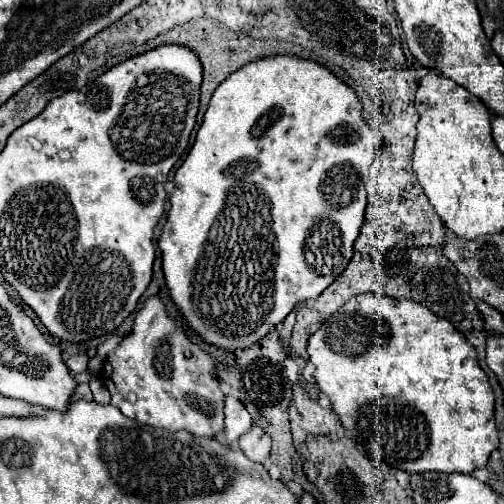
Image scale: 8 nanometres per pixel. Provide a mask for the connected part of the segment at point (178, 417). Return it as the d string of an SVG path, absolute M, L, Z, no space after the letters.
M150 296L142 310L138 310L132 332L106 356L102 366L102 382L112 394L112 404L120 412L140 424L150 424L166 430L188 430L196 436L216 436L224 430L224 394L216 380L216 360L188 336L188 330L176 322L168 312L160 296Z

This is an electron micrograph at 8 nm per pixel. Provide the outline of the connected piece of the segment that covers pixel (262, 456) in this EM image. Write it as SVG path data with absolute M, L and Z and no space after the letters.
M252 424L250 432L240 436L240 448L254 462L264 462L270 454L270 446L272 446L270 436L258 424Z

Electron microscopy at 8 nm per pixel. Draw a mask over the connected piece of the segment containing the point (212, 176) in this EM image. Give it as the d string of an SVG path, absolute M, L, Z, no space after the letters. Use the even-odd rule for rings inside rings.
M266 56L264 60L256 60L252 64L244 64L232 72L212 94L210 106L204 114L204 122L196 134L196 142L192 144L186 160L174 174L174 192L170 196L170 212L168 222L158 238L158 246L162 250L162 268L166 276L166 284L170 290L172 302L180 308L186 322L192 330L196 330L204 342L216 344L226 350L234 348L248 348L264 338L270 328L280 324L302 300L316 298L322 290L326 290L348 266L352 258L352 246L358 238L360 226L364 222L364 208L366 208L366 180L372 162L376 160L376 152L380 150L382 136L376 128L372 128L362 118L362 104L356 92L334 72L326 66L304 60L298 56ZM200 288L198 306L194 306L194 290Z

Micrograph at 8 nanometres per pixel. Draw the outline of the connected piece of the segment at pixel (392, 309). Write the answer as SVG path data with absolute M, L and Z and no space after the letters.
M372 292L360 294L360 296L352 298L352 300L348 300L338 312L328 316L324 320L322 328L310 336L308 354L310 354L310 362L314 362L314 366L316 366L314 380L316 380L318 388L324 394L330 396L332 408L340 416L342 426L346 430L350 430L352 434L356 434L354 440L374 460L382 460L388 466L410 472L410 474L420 474L420 472L446 472L446 474L460 472L460 474L470 474L476 468L486 466L492 450L498 448L498 428L496 428L496 418L494 418L494 392L492 392L492 386L488 382L486 372L478 364L478 356L476 356L474 346L452 326L450 320L436 316L434 312L430 312L428 308L424 308L418 302L404 300L404 298L396 300L396 298L390 298L390 296L378 298Z

